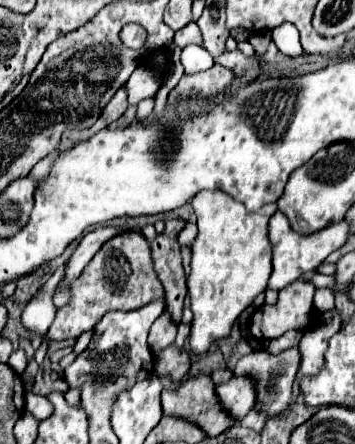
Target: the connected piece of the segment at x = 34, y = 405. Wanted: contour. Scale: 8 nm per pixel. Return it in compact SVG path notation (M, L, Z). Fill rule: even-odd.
M29 392L27 398L25 398L25 410L29 410L37 420L45 420L45 418L51 416L53 406L51 406L51 402L49 402L47 398L37 396L37 394L33 394L33 392Z

